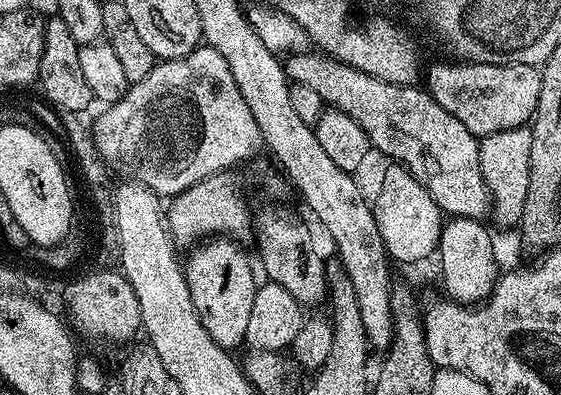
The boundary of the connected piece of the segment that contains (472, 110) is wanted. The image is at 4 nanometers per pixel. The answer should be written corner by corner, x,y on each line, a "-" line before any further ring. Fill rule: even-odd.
450,60
437,62
428,73
426,70
425,88
453,119
461,119
474,137
482,139
497,131
522,129
534,118
543,83
542,72
536,66

